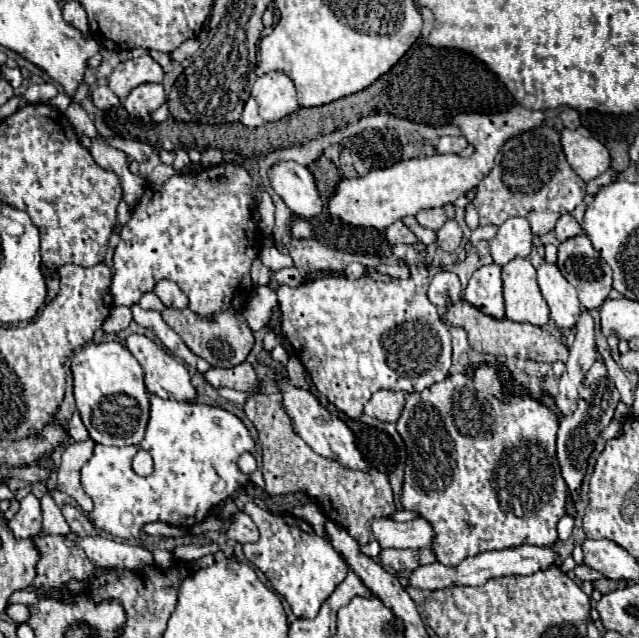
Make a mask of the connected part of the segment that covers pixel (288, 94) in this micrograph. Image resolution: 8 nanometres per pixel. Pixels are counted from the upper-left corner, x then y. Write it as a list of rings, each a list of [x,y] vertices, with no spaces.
[[[270,71],[258,77],[252,85],[252,95],[260,105],[264,121],[280,121],[300,107],[292,79],[280,71]]]

